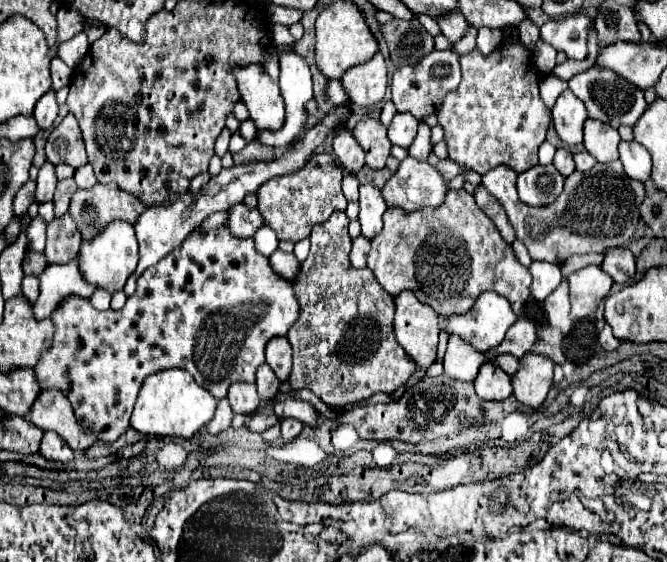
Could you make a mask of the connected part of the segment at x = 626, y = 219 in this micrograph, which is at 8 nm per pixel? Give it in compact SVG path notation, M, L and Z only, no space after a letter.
M620 160L610 164L594 164L588 172L574 172L566 178L564 190L550 206L528 206L518 198L516 176L510 166L496 166L482 174L482 186L506 210L516 238L526 246L532 260L562 264L574 254L600 254L606 248L624 246L634 238L640 222L640 204L646 198L644 184L630 180L622 172Z

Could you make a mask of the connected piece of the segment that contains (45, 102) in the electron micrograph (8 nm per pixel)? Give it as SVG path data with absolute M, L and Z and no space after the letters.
M50 90L50 92L46 92L46 94L38 100L38 104L36 104L36 108L34 108L34 118L36 118L38 126L40 126L42 130L46 130L46 128L50 128L50 126L54 124L56 116L58 116L56 92Z

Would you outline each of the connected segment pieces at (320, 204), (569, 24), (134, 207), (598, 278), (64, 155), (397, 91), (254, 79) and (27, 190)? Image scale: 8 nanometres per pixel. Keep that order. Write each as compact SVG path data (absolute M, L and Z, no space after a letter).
M316 154L300 170L262 184L258 190L258 212L262 214L264 224L276 232L278 240L304 240L310 236L312 228L320 222L326 222L332 212L346 210L348 202L340 184L342 168L338 168L338 162L330 154Z
M578 12L574 16L550 20L540 28L540 40L550 44L558 52L566 52L572 60L584 60L588 56L586 36L592 18Z
M96 184L96 186L88 188L88 190L76 190L76 194L70 200L68 214L74 218L76 228L82 234L82 240L92 240L110 222L124 220L128 224L136 224L140 214L144 214L146 210L148 210L148 206L142 204L142 200L138 200L130 192L120 190L116 184Z
M586 266L568 278L570 284L570 316L573 321L590 316L598 304L608 296L612 288L610 276L606 276L598 266Z
M66 116L48 136L46 142L46 158L48 162L52 162L54 166L64 162L72 168L80 168L84 166L86 160L86 150L84 150L84 140L78 128L78 122L74 120L74 116Z
M434 50L434 52L430 52L430 56L424 56L424 60L418 62L416 66L398 68L394 72L394 76L392 76L392 102L396 104L398 112L410 112L418 120L424 120L442 106L442 100L448 92L454 92L458 88L460 78L462 78L460 54L454 50L446 50L446 52Z
M260 64L236 66L232 70L236 78L240 100L250 112L258 130L280 130L284 124L284 100L280 88L270 80Z
M28 180L28 182L16 192L16 198L14 198L14 214L16 214L16 216L28 212L28 206L34 202L34 190L36 190L36 182Z

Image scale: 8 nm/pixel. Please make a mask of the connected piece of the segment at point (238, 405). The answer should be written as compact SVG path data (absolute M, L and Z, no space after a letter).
M232 384L226 398L230 400L230 406L236 414L252 414L262 404L254 384Z

